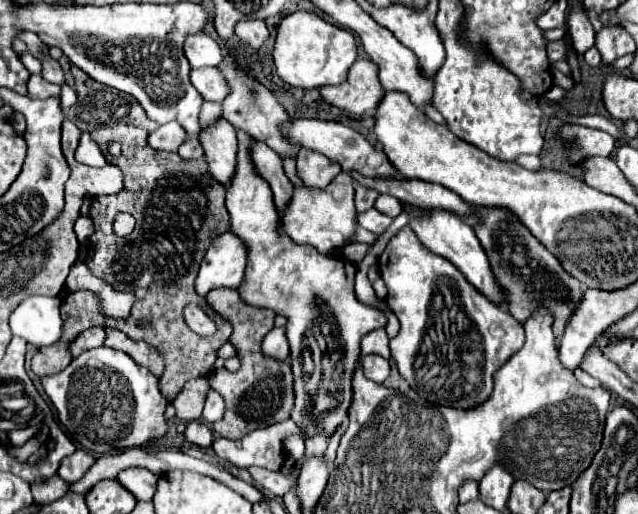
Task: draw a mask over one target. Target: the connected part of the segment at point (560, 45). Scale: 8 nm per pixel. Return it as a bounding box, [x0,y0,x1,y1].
[548,40,568,62]

